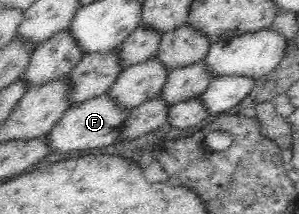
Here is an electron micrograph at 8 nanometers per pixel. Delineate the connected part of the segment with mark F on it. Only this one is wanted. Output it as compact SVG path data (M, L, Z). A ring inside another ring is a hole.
M106 94L97 99L70 106L56 122L56 125L47 133L47 148L50 154L60 154L64 157L74 153L74 151L84 154L89 149L112 145L119 136L128 114L128 109L119 109Z

